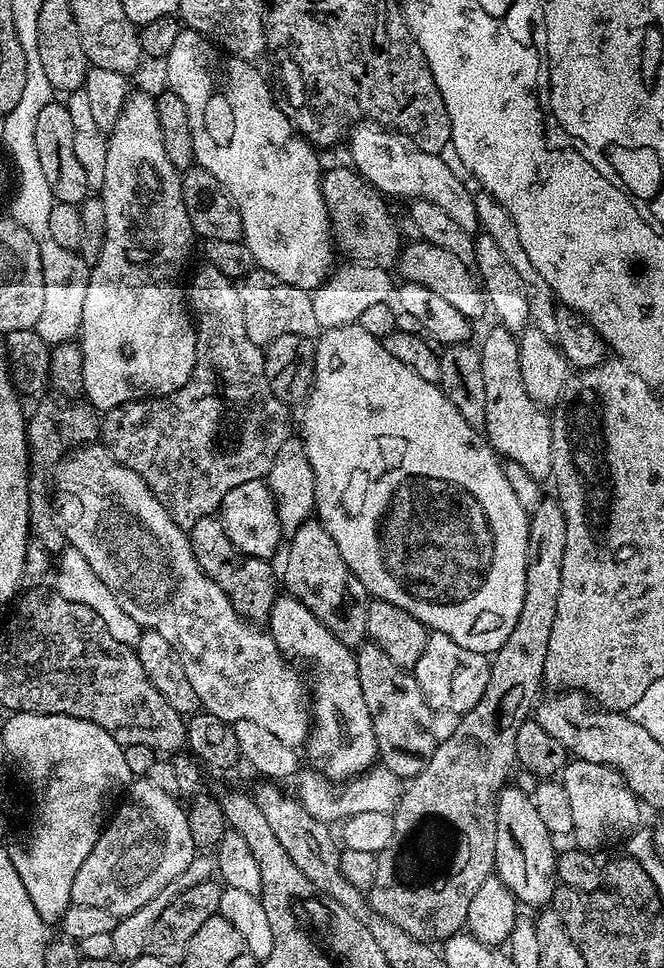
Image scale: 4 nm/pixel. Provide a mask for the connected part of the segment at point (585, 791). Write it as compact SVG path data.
M569 759L562 773L562 783L566 798L570 798L571 835L576 836L575 847L597 850L607 840L614 839L619 832L631 833L637 827L635 824L640 820L642 805L630 790L630 786L626 786L622 774L618 774L611 766Z

